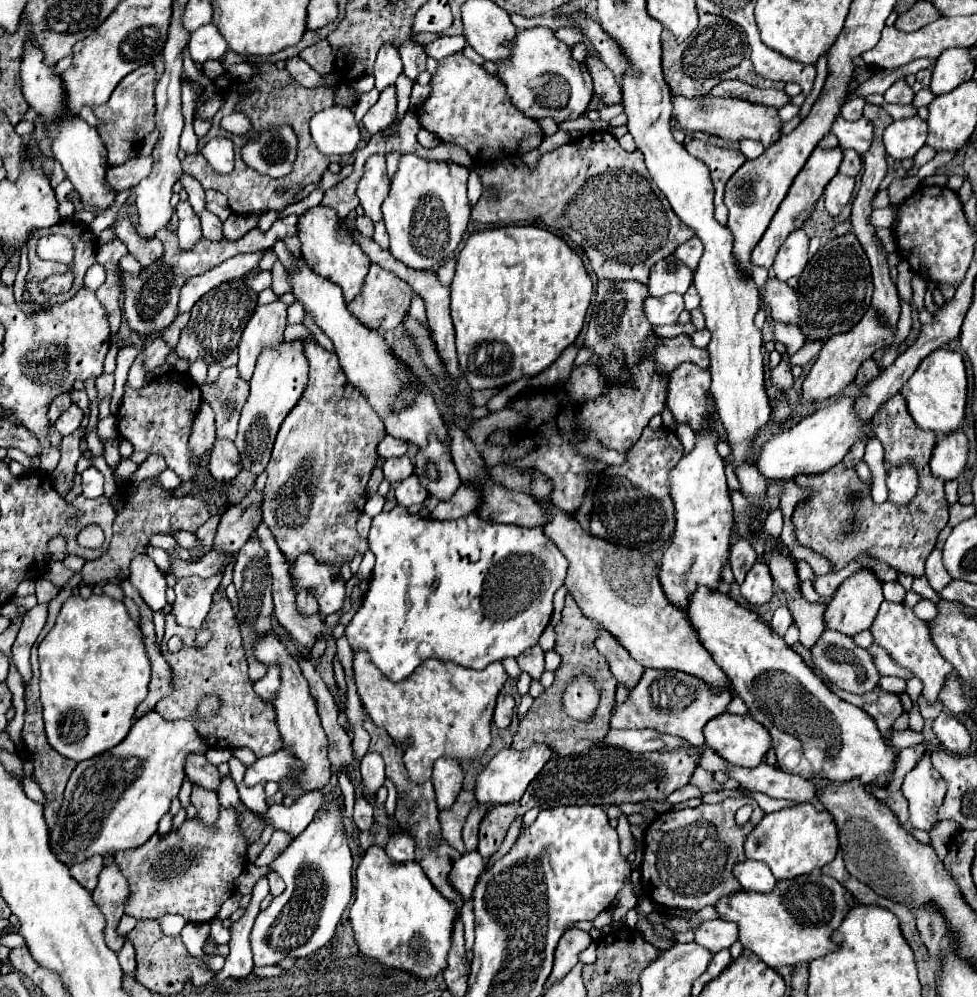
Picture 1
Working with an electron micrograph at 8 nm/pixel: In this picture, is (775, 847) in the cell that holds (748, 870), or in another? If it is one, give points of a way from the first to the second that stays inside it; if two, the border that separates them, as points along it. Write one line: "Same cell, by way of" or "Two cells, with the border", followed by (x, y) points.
Two cells, with the border (746, 860), (765, 863), (778, 880), (793, 880), (795, 877), (805, 876), (814, 870), (821, 870)

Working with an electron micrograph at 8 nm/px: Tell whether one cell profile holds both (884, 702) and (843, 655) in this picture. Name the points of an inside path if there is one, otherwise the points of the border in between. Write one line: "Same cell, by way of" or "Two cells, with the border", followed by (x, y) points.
Two cells, with the border (827, 682), (831, 682), (833, 683), (833, 685), (837, 685), (839, 689), (856, 694), (868, 693), (869, 691), (872, 691), (876, 686), (878, 686)

